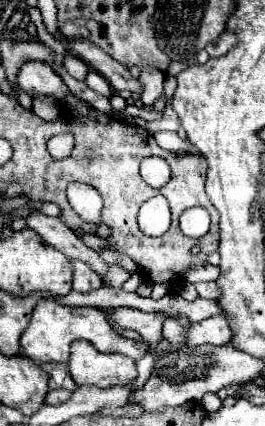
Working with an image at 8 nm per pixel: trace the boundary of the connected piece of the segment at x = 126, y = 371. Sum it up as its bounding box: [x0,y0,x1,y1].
[69,341,137,387]

